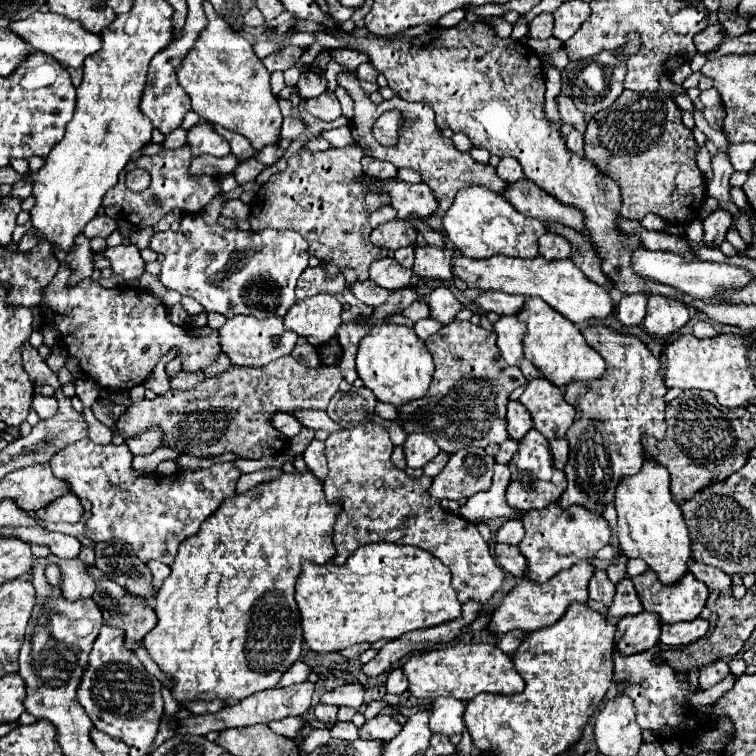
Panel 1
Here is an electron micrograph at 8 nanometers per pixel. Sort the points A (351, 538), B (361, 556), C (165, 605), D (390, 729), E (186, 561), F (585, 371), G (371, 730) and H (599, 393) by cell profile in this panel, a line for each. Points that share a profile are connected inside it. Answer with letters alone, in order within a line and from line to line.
A
B
C E
D G
F
H

